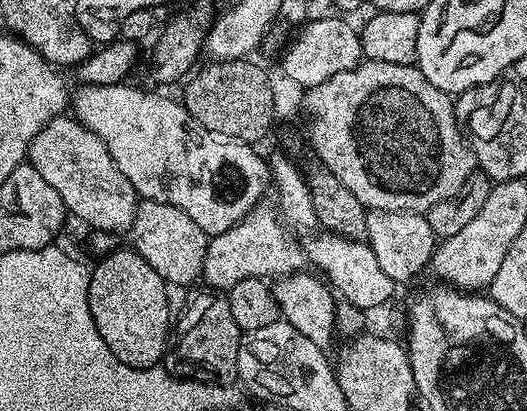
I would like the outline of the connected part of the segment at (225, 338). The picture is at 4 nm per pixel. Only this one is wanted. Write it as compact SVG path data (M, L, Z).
M220 291L200 293L174 321L174 332L164 352L162 367L177 379L225 383L236 377L242 331L234 323L227 296Z

